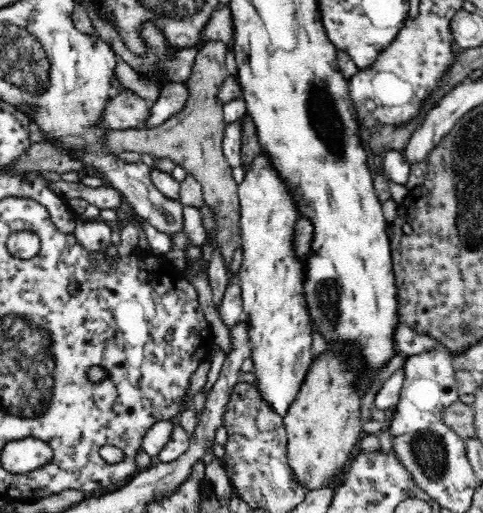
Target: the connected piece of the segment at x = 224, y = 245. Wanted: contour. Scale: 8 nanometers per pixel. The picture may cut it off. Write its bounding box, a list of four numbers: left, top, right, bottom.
[103,40,241,282]

